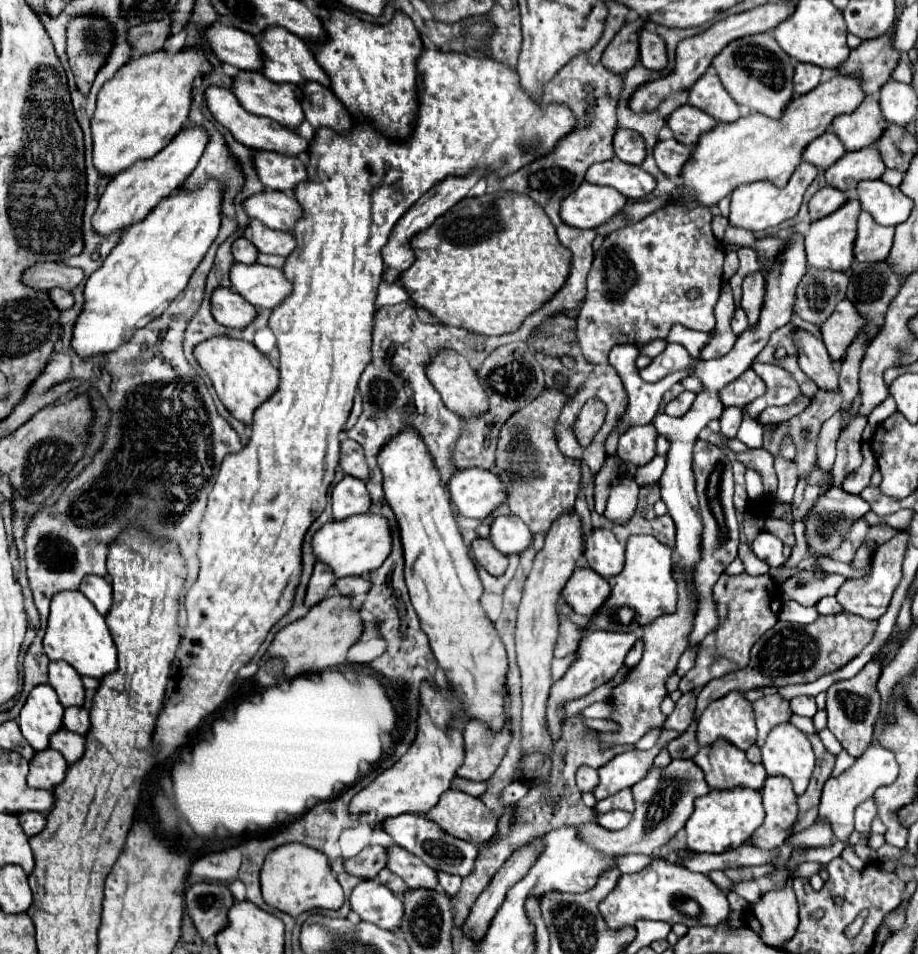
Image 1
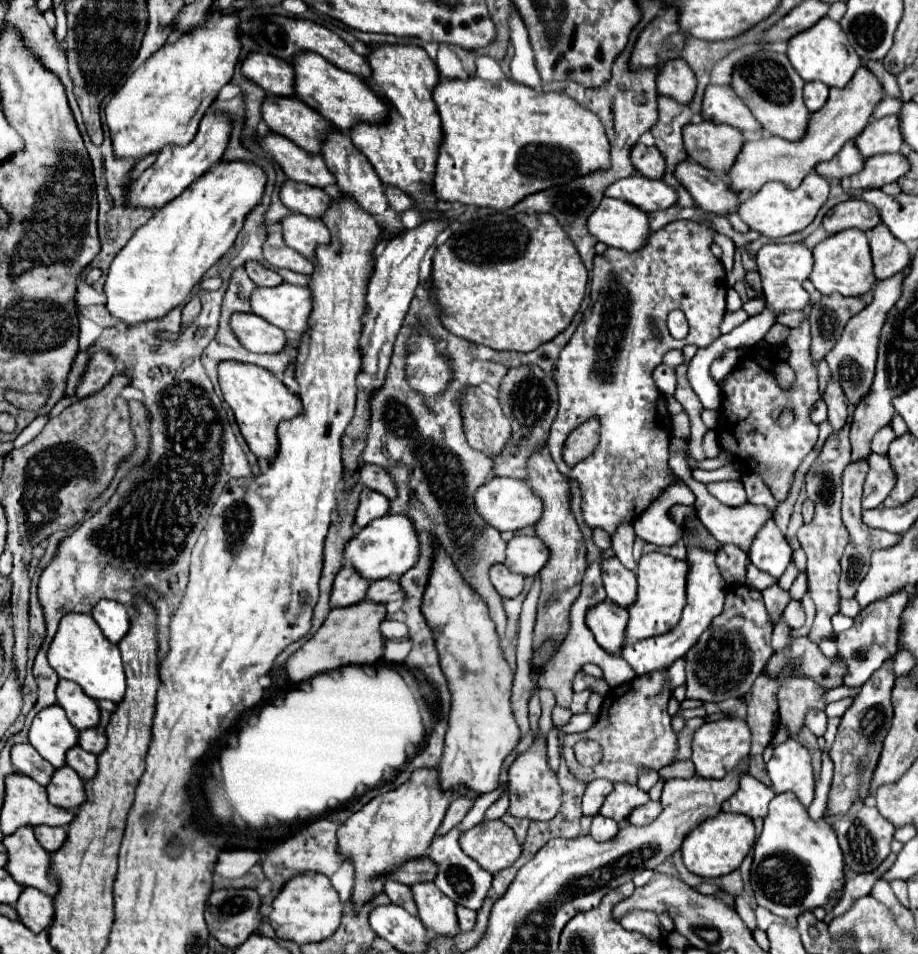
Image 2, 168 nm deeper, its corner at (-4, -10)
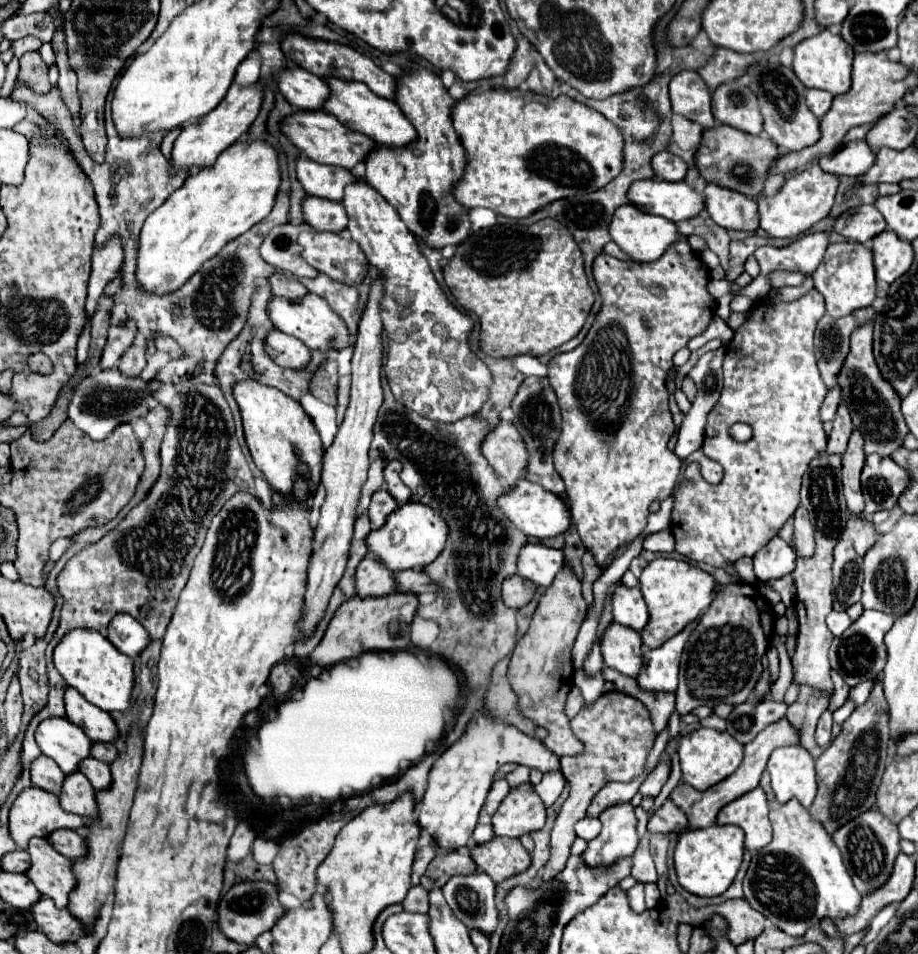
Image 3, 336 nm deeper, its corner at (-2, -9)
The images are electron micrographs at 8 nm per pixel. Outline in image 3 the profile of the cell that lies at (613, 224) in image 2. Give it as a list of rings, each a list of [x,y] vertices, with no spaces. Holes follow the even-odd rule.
[[[632,204],[618,206],[618,210],[614,210],[612,220],[610,220],[610,238],[620,246],[622,252],[626,252],[636,262],[654,262],[656,258],[660,258],[664,254],[664,250],[678,236],[680,234],[676,232],[674,222],[670,222],[666,218],[658,218],[654,214],[646,214]]]

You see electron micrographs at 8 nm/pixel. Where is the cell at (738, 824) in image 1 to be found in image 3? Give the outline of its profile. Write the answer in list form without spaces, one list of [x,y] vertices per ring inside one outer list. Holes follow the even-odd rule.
[[[708,826],[698,830],[682,832],[674,852],[674,866],[678,874],[678,882],[692,894],[698,896],[718,896],[722,894],[734,880],[744,854],[744,834],[738,826]]]

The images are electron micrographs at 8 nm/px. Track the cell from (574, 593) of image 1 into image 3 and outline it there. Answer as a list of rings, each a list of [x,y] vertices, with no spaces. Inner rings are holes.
[[[610,622],[600,638],[604,664],[632,678],[636,678],[642,666],[640,646],[640,634],[636,630],[630,630],[628,626],[618,626],[618,622]]]

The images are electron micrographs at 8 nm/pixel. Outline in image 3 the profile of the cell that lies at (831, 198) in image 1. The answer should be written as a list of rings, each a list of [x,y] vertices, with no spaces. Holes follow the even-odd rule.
[[[860,206],[858,212],[844,212],[834,222],[834,230],[852,242],[866,242],[884,228],[886,222],[874,206]]]

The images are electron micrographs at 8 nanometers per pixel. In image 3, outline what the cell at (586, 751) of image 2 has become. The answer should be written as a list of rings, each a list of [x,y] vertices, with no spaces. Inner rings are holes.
[[[566,564],[562,574],[558,574],[558,578],[554,578],[554,582],[544,590],[530,620],[530,628],[518,640],[508,668],[508,682],[518,694],[518,708],[536,726],[544,726],[550,732],[544,744],[556,756],[578,756],[582,752],[582,742],[578,742],[578,738],[572,734],[570,720],[564,714],[564,700],[572,688],[574,678],[570,652],[586,610],[588,606],[582,598],[580,578]]]

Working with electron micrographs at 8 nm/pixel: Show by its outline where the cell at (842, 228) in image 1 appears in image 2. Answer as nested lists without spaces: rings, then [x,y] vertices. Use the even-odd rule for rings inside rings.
[[[852,229],[852,231],[840,231],[836,235],[830,235],[826,241],[814,247],[814,261],[816,263],[810,281],[822,295],[840,293],[844,297],[860,297],[868,293],[876,283],[868,239],[862,231]]]

